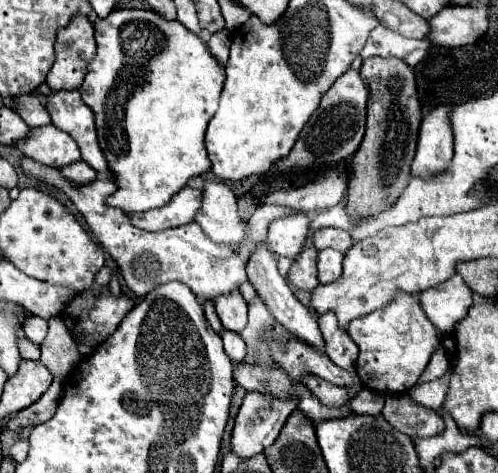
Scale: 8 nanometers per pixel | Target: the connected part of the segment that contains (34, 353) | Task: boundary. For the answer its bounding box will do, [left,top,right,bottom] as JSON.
[17,338,41,360]

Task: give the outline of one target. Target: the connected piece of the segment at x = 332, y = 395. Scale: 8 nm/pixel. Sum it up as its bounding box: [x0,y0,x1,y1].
[303,376,351,408]

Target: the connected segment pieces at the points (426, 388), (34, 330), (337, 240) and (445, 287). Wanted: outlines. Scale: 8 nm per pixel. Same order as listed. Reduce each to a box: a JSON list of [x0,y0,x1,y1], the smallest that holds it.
[[409,370,451,410],[23,316,47,336],[313,228,353,254],[419,274,473,334]]

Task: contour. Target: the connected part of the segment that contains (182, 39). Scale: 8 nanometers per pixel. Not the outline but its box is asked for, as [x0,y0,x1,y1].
[79,10,225,214]

